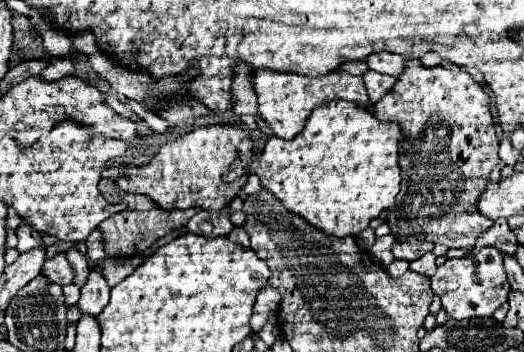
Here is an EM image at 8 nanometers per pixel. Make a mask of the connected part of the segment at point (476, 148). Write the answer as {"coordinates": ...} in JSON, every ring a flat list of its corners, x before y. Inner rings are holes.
{"coordinates":[[407,59,403,73,397,77,393,91,375,103,373,113,381,121,397,121,403,129,401,141,401,191,397,195,397,209,387,215,391,235,399,241,433,241,451,249,471,249,479,233,487,231,493,221,477,209,479,195,487,181,499,181,499,171,505,163,499,159,499,137,491,115,491,99,481,83,467,71,449,69,443,65,425,67,419,59]]}

